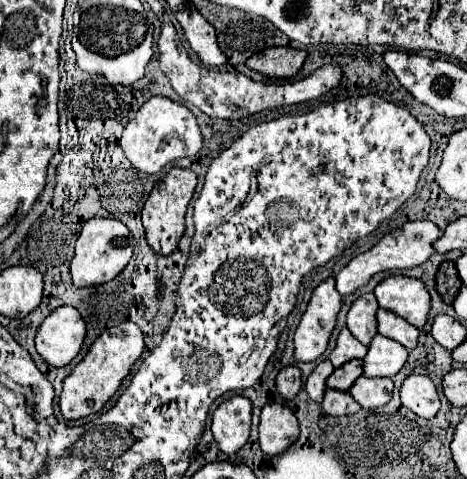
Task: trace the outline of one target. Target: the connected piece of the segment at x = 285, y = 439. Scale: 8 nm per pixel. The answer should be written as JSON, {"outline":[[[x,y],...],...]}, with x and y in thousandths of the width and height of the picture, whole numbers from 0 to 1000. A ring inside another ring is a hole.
{"outline":[[[576,841],[563,850],[555,883],[555,929],[563,946],[597,950],[632,925],[636,912],[640,879],[619,850],[602,841]]]}

